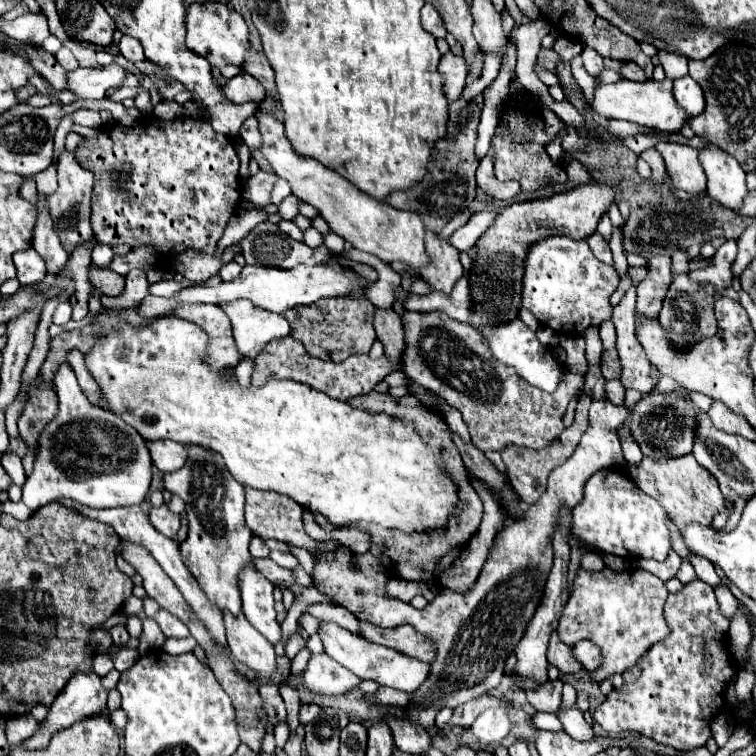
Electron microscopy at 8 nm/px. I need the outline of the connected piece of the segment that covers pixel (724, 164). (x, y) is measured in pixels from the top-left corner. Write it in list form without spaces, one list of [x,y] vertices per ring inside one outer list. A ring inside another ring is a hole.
[[[714,143],[702,147],[698,151],[698,159],[708,179],[706,193],[720,205],[738,209],[748,195],[746,173],[738,165],[738,161]]]

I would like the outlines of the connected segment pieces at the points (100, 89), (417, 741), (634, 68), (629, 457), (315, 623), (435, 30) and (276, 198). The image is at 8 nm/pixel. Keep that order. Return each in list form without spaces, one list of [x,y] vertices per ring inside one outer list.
[[[108,65],[108,67],[94,67],[94,69],[74,69],[68,73],[68,91],[72,91],[78,99],[102,99],[110,93],[110,89],[116,89],[122,85],[126,77],[126,71],[120,65]]]
[[[388,715],[386,723],[392,731],[394,743],[400,751],[410,753],[410,755],[420,755],[422,751],[426,751],[432,745],[432,739],[428,737],[426,729],[422,729],[420,725],[414,725],[410,721],[404,721],[396,715]]]
[[[626,61],[622,67],[620,67],[620,77],[622,79],[640,79],[640,81],[648,81],[648,77],[644,75],[644,71],[636,65],[636,63],[632,63],[632,61]]]
[[[624,433],[624,445],[622,445],[622,449],[624,459],[626,459],[630,465],[640,465],[640,461],[642,461],[642,451],[640,451],[640,447],[636,445],[636,441],[632,441],[632,437],[628,437],[628,433]]]
[[[304,613],[299,618],[303,629],[309,636],[316,633],[320,627],[320,621],[308,613]]]
[[[426,3],[426,5],[422,7],[422,27],[424,27],[428,33],[432,33],[436,39],[446,37],[446,29],[444,29],[442,17],[440,17],[440,13],[438,13],[430,3]]]
[[[283,179],[278,180],[273,188],[273,191],[271,193],[271,204],[279,205],[288,195],[292,193],[291,187]]]

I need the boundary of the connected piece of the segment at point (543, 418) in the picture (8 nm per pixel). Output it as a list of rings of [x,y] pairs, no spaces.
[[[406,311],[404,331],[406,351],[402,371],[460,411],[470,439],[480,451],[502,451],[508,445],[542,449],[564,431],[562,417],[566,407],[570,399],[584,391],[584,377],[572,371],[562,373],[556,395],[532,387],[512,367],[506,367],[492,355],[486,341],[470,323],[456,321],[442,311]]]

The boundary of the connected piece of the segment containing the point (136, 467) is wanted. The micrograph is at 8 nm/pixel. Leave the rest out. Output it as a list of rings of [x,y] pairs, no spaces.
[[[68,363],[60,365],[54,385],[60,413],[40,435],[34,471],[22,487],[22,491],[26,489],[22,503],[30,511],[44,507],[58,497],[68,497],[94,509],[140,505],[152,483],[152,459],[146,441],[110,409],[90,403]]]

